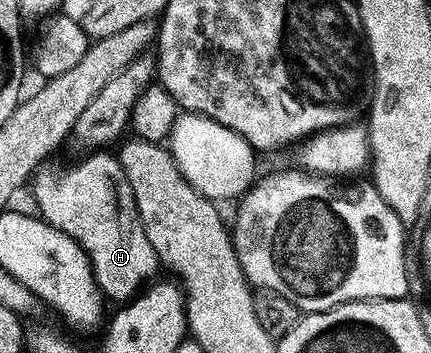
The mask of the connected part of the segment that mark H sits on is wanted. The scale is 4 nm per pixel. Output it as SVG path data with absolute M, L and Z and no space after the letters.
M110 152L87 153L90 155L75 166L61 166L60 163L54 162L55 160L47 161L34 171L32 187L34 186L34 202L39 210L37 213L42 221L76 240L76 244L80 244L82 251L90 257L90 267L94 269L94 278L98 282L99 290L109 301L111 298L112 301L118 302L114 304L125 304L157 275L154 273L160 270L160 263L145 235L125 170L113 153L106 153Z

